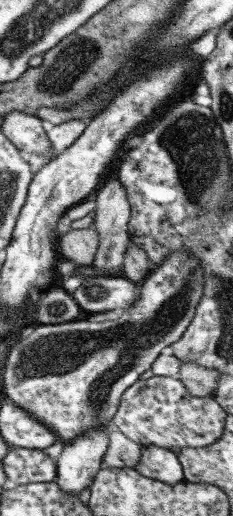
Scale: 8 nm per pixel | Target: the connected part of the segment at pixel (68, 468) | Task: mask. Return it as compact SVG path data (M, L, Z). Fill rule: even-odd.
M94 426L94 429L85 431L83 434L76 436L72 441L63 445L62 455L56 463L56 483L60 489L68 495L79 497L84 489L91 487L94 476L103 468L103 457L109 444L110 428L106 426Z

